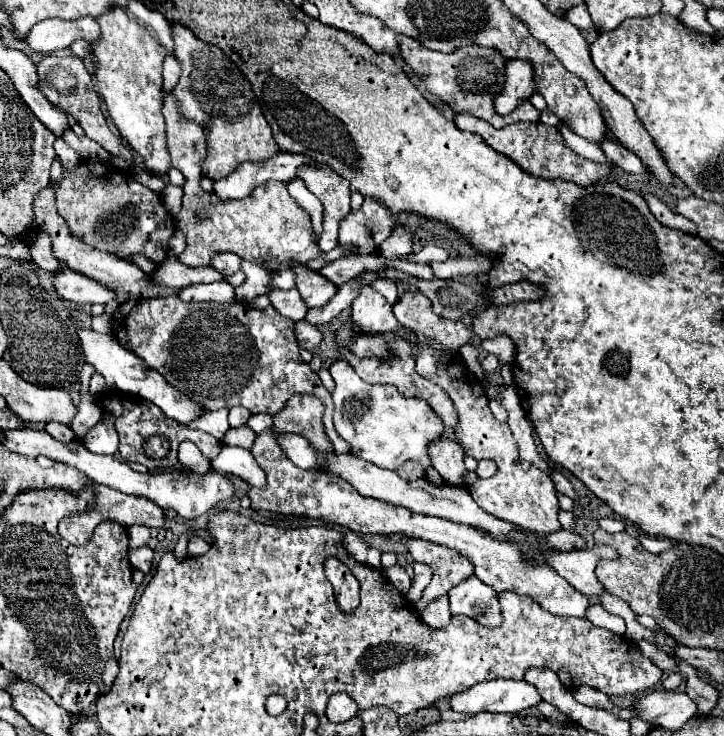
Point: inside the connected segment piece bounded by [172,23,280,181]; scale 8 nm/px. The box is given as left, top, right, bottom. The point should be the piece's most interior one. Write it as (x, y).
(212, 91)

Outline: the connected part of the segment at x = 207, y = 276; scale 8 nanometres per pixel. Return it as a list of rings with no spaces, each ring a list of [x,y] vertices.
[[[168,257],[158,267],[158,273],[150,273],[148,277],[156,285],[170,285],[170,287],[178,287],[178,289],[194,285],[194,283],[224,281],[222,273],[218,273],[210,265],[206,269],[186,269],[186,265],[182,265],[180,261],[176,261],[176,257]]]

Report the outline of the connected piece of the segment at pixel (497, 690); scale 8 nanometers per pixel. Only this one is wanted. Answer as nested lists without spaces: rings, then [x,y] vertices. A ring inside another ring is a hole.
[[[494,679],[486,683],[478,683],[462,693],[456,693],[450,697],[450,707],[456,713],[468,713],[468,715],[478,715],[484,711],[490,713],[520,713],[524,709],[536,707],[542,701],[538,689],[526,681],[512,681],[512,679]]]

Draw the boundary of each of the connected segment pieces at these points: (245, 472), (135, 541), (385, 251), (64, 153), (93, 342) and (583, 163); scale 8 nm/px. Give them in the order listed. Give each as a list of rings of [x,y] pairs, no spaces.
[[[222,447],[222,453],[210,461],[214,469],[226,471],[232,475],[242,477],[250,485],[264,485],[266,477],[260,465],[256,465],[250,449],[238,449],[238,447]]]
[[[134,525],[134,527],[130,527],[130,543],[128,543],[128,549],[130,551],[134,551],[134,549],[138,549],[138,547],[142,547],[142,545],[148,545],[150,543],[150,529],[146,527],[146,525]]]
[[[394,227],[394,233],[380,245],[380,253],[388,259],[399,259],[412,252],[412,235],[402,227]]]
[[[58,137],[58,141],[56,141],[56,155],[60,157],[62,165],[64,165],[68,171],[74,171],[76,165],[82,161],[82,157],[80,157],[72,147],[68,147],[60,137]]]
[[[78,329],[78,337],[80,337],[80,343],[82,343],[82,351],[86,355],[86,363],[92,365],[106,379],[106,383],[108,383],[108,387],[112,391],[134,393],[134,395],[138,395],[138,397],[142,397],[142,399],[158,405],[164,415],[168,415],[170,419],[174,419],[178,423],[194,421],[194,419],[198,419],[204,413],[204,409],[198,403],[194,403],[190,397],[186,397],[176,387],[172,387],[170,383],[166,383],[166,379],[160,373],[156,373],[154,369],[150,369],[132,351],[124,349],[114,335],[96,333],[92,329]]]
[[[456,115],[456,125],[464,131],[480,135],[492,149],[496,149],[498,153],[510,157],[524,171],[528,171],[536,177],[564,179],[564,181],[574,181],[576,185],[590,185],[590,183],[598,183],[598,179],[610,175],[608,165],[590,161],[586,157],[580,157],[570,147],[566,147],[564,139],[562,139],[562,135],[556,127],[544,125],[540,121],[538,123],[512,123],[512,125],[506,125],[502,129],[494,129],[490,123],[482,121],[482,119],[476,119],[472,115]]]

